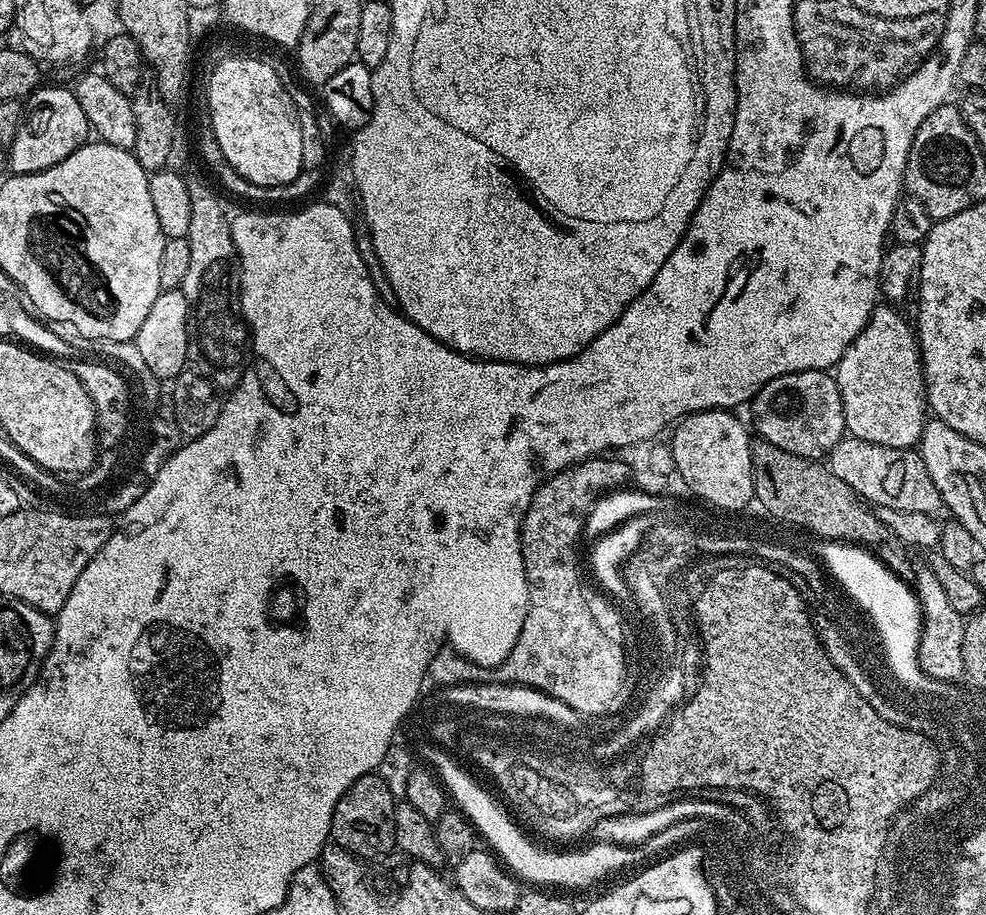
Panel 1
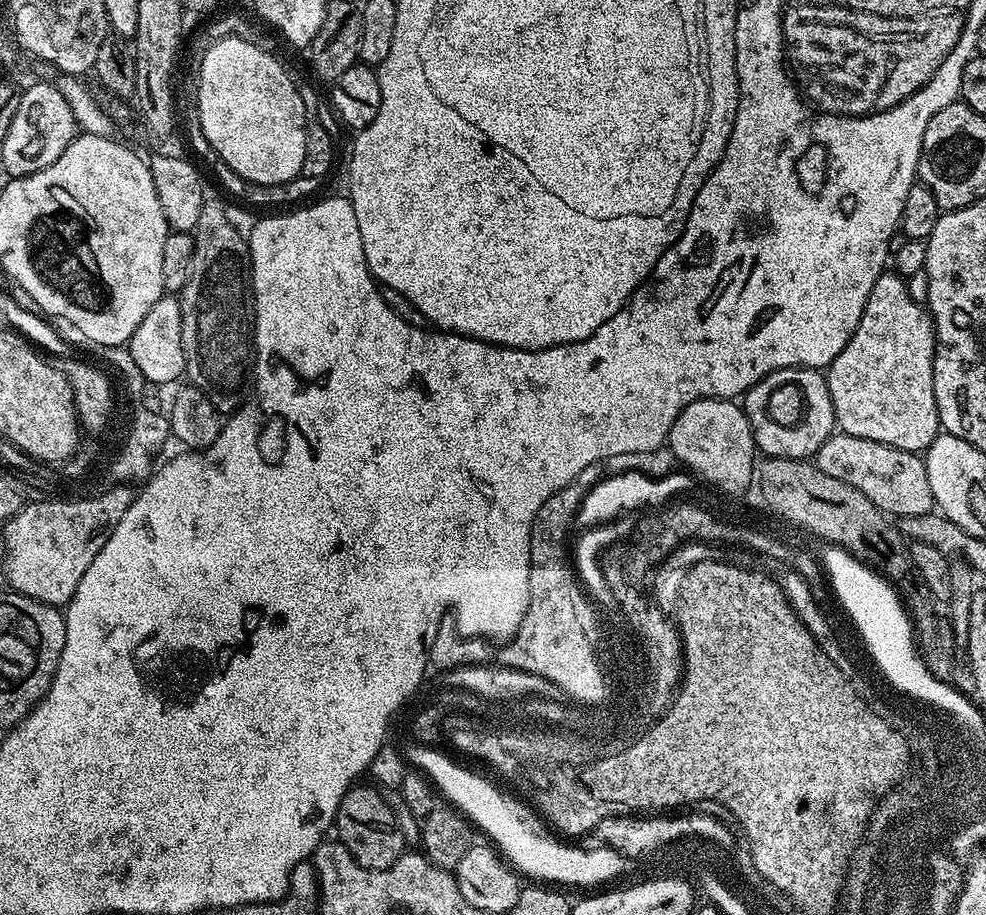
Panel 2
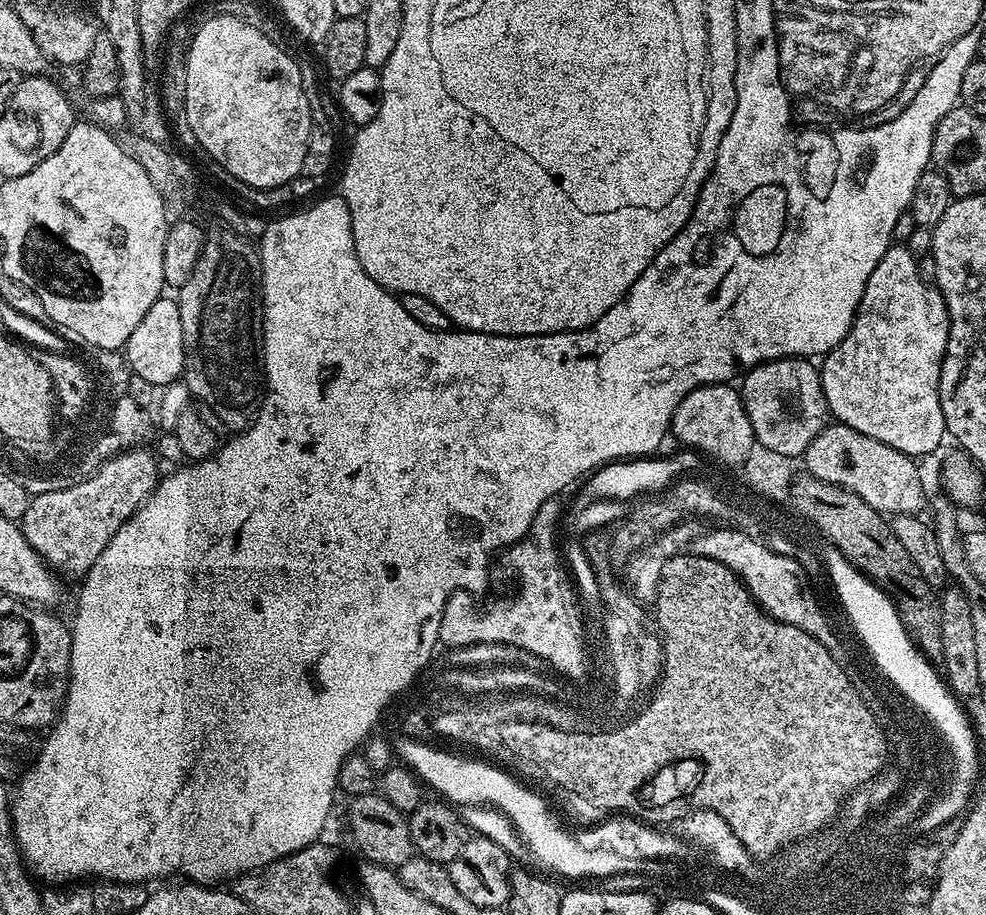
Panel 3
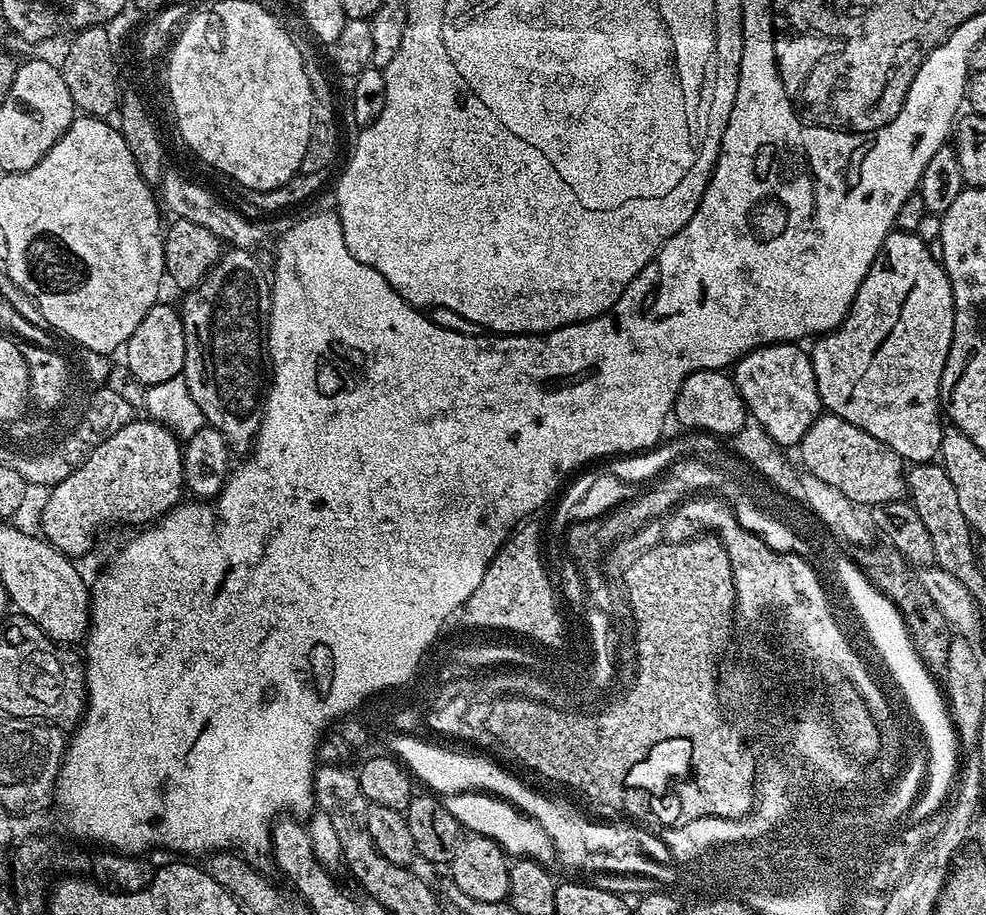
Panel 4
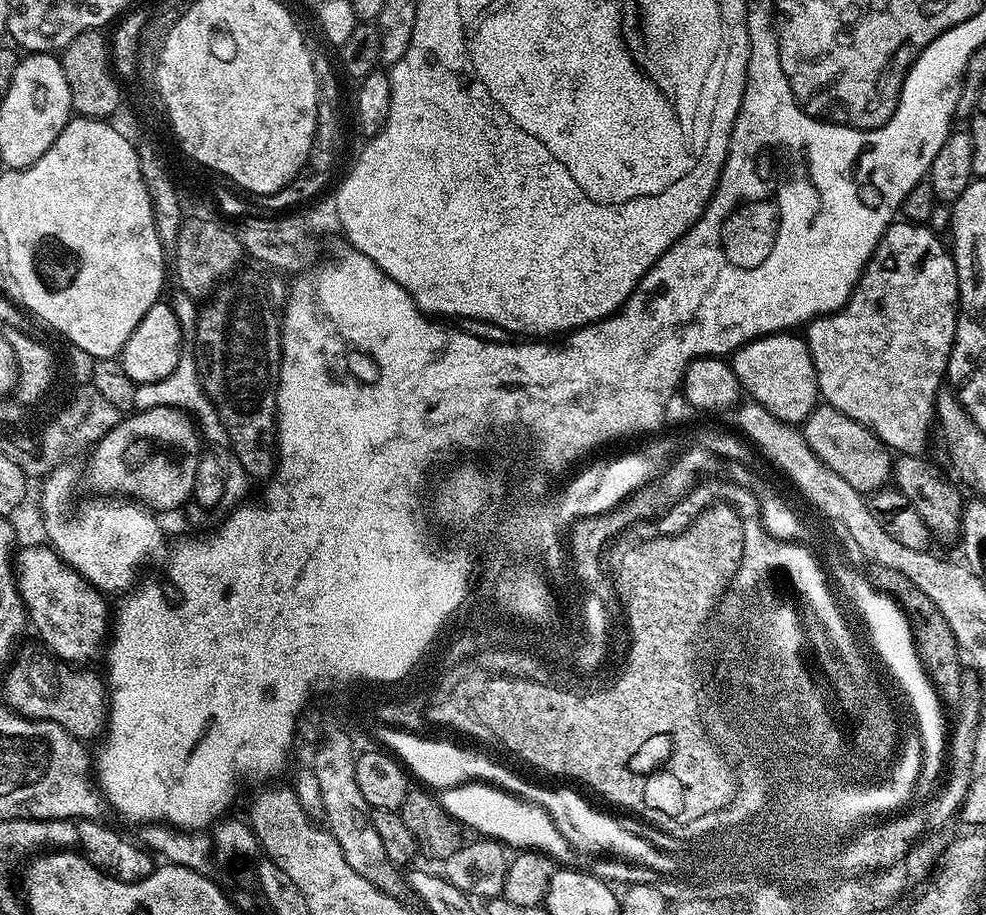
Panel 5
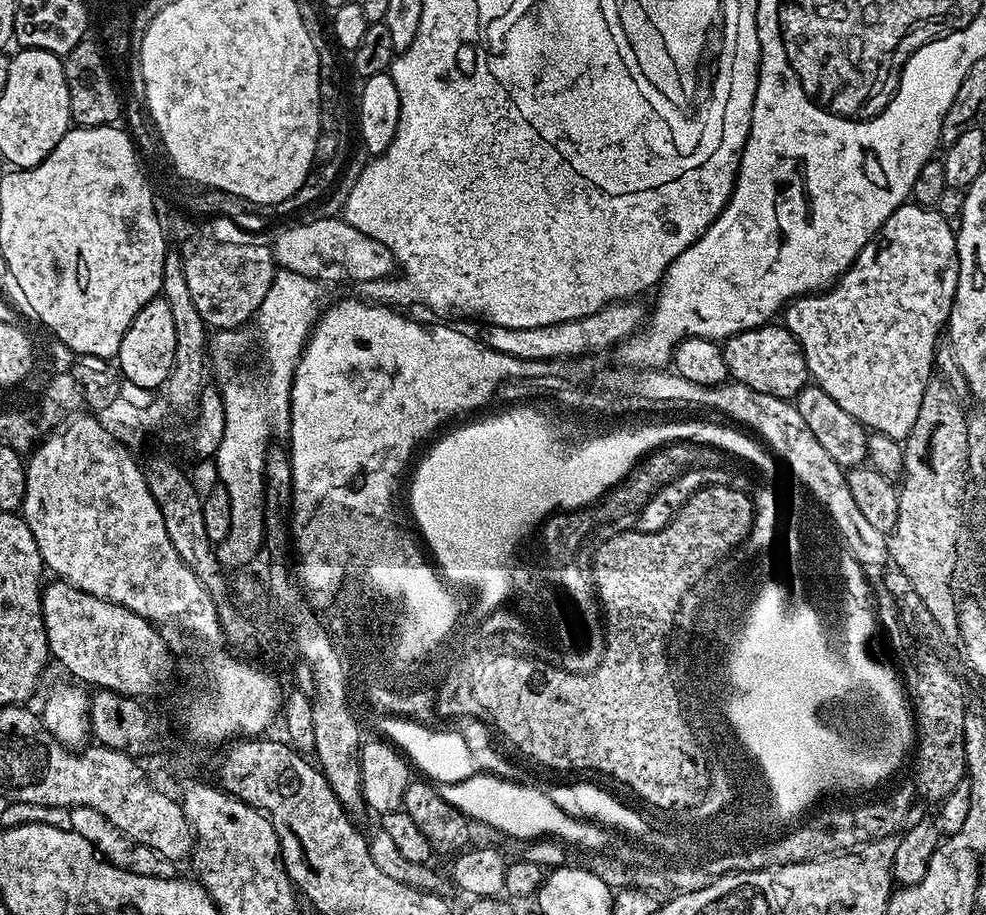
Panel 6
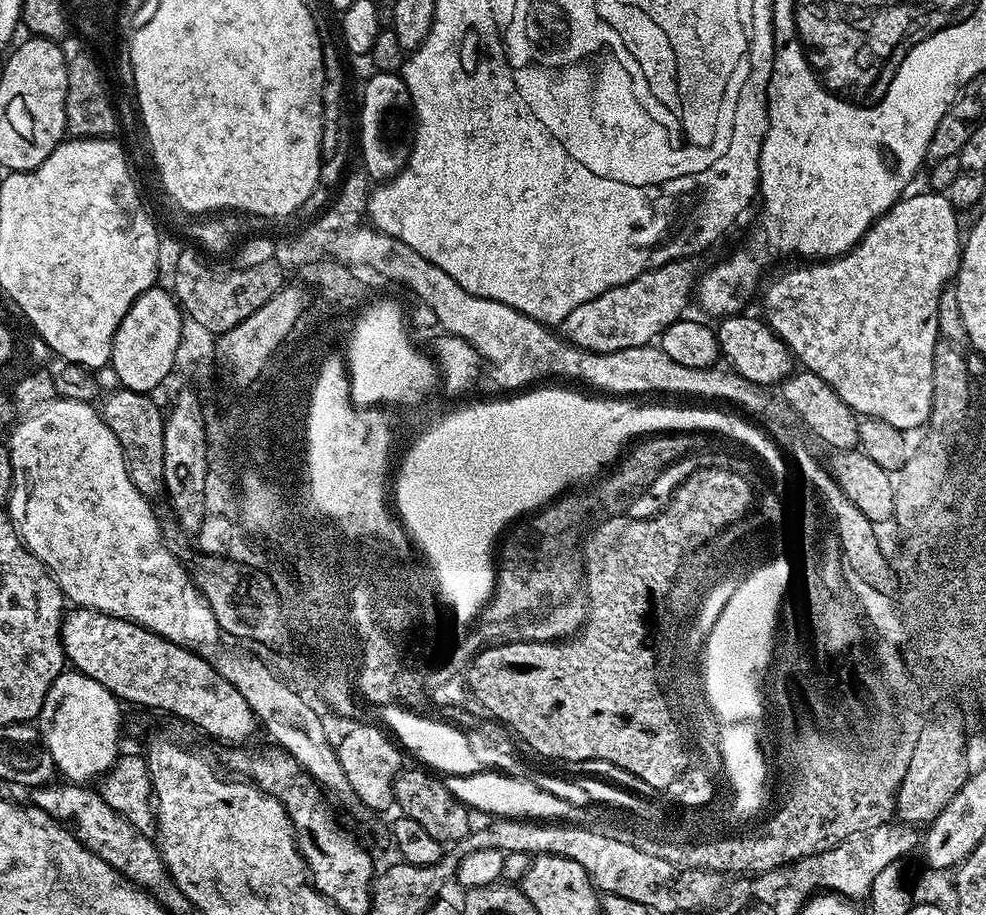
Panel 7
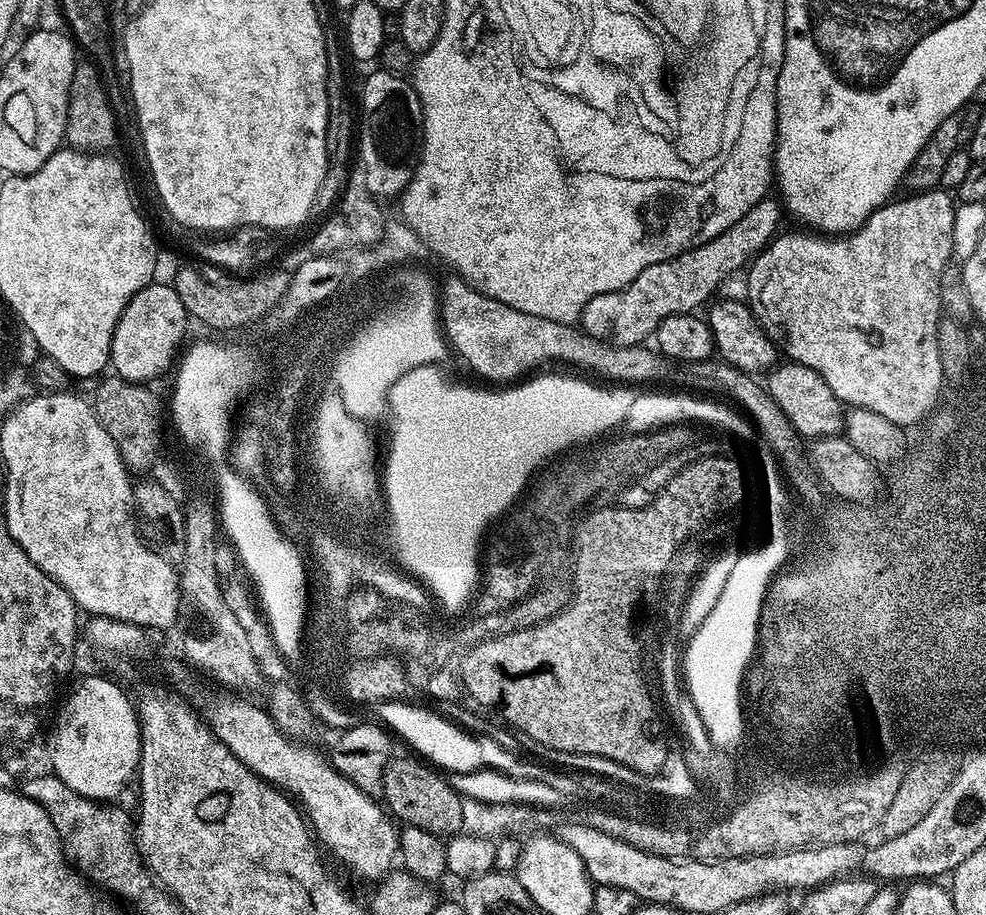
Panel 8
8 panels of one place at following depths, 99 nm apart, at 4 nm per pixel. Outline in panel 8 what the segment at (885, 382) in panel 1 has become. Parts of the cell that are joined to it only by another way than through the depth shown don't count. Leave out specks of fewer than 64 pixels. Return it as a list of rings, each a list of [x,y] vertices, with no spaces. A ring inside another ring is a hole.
[[[941,190],[922,192],[909,195],[908,200],[896,200],[872,212],[867,222],[847,234],[836,234],[829,238],[824,234],[810,234],[804,232],[788,232],[777,235],[763,252],[751,261],[748,272],[748,296],[746,303],[752,310],[753,316],[764,327],[764,332],[772,339],[772,343],[779,346],[789,361],[801,364],[814,370],[824,379],[826,386],[834,390],[834,394],[841,404],[853,408],[874,410],[874,414],[882,414],[882,418],[890,418],[890,422],[901,426],[915,426],[936,408],[945,387],[942,362],[939,358],[938,326],[942,319],[942,305],[940,303],[940,275],[945,264],[953,259],[952,235],[956,232],[956,208],[953,197]]]

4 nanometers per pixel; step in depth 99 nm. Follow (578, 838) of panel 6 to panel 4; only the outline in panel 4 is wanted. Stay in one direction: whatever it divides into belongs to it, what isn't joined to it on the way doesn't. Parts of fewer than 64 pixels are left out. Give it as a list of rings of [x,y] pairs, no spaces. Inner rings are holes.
[[[469,791],[447,795],[444,801],[450,814],[458,819],[469,833],[498,842],[511,857],[536,860],[545,866],[557,861],[555,846],[539,821],[528,817],[501,797],[481,791]]]

